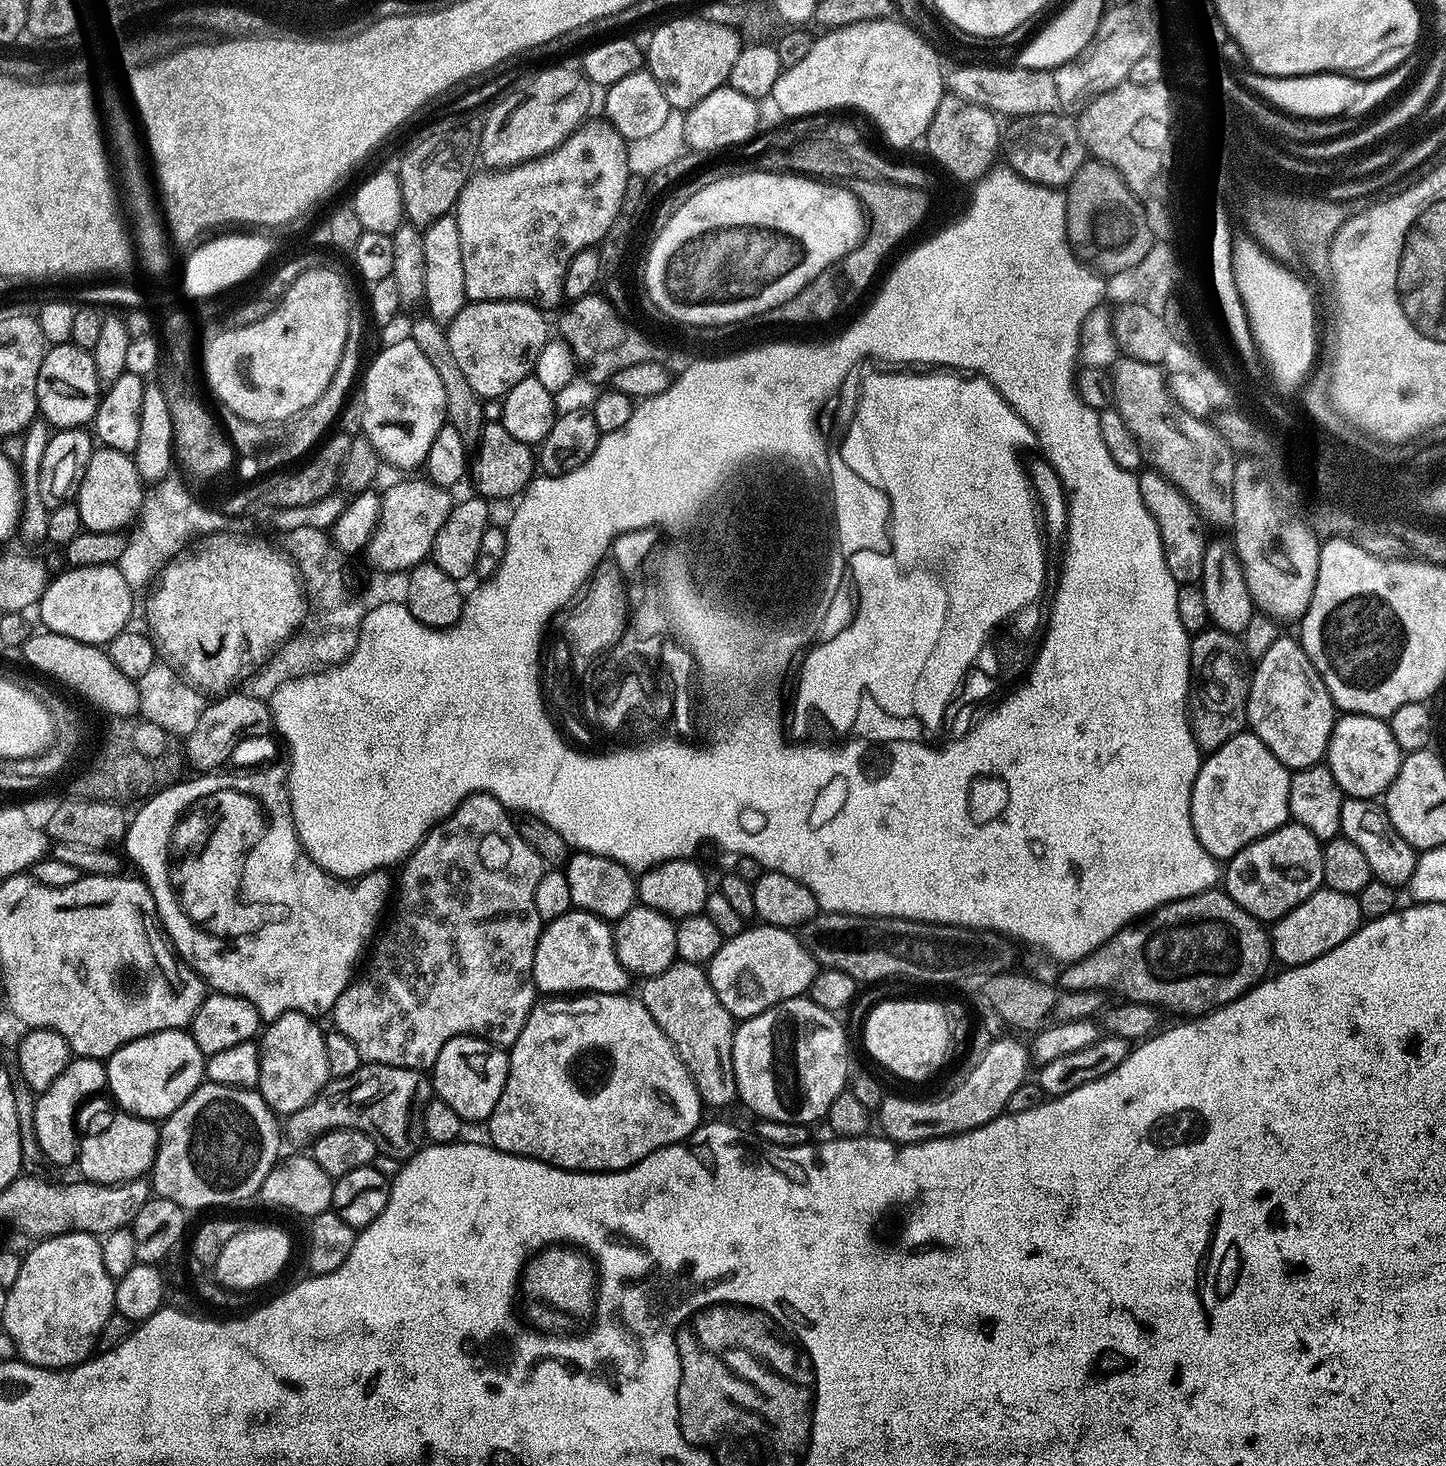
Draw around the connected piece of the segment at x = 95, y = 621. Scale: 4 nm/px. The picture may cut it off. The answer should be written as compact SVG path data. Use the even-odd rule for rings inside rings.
M116 564L69 567L61 576L53 575L38 605L45 629L84 644L106 646L129 627L134 593Z

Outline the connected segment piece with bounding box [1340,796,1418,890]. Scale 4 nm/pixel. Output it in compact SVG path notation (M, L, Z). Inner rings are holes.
M1349 796L1342 802L1340 835L1345 836L1350 842L1354 842L1354 846L1358 846L1358 850L1362 850L1366 862L1370 862L1370 870L1375 879L1386 882L1391 888L1397 890L1403 889L1403 884L1404 887L1411 885L1412 875L1416 869L1417 849L1412 848L1410 842L1406 842L1406 838L1402 838L1402 834L1398 834L1398 830L1394 830L1387 812L1384 811L1383 807L1375 799L1363 800L1357 796Z

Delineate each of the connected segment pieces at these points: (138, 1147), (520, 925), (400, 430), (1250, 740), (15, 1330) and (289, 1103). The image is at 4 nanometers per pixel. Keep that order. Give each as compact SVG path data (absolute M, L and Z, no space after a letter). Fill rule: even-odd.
M123 1110L116 1113L97 1132L88 1132L78 1140L78 1169L83 1179L93 1184L125 1184L147 1177L156 1161L156 1147L160 1145L157 1125Z
M473 792L453 810L447 820L427 832L422 843L403 861L403 868L404 873L401 874L400 880L398 876L398 895L394 900L396 921L389 926L384 937L381 935L375 941L376 953L373 954L364 977L361 980L360 977L353 979L332 1007L330 1019L336 1023L333 1024L335 1031L346 1034L346 1038L354 1042L361 1061L417 1070L430 1070L438 1058L438 1053L442 1051L442 1046L446 1046L446 1042L450 1042L450 1038L455 1036L478 1036L492 1044L511 1046L518 1034L522 1034L522 1026L526 1026L526 1018L538 1002L538 989L532 977L532 967L534 950L540 941L542 921L538 909L534 907L534 890L546 871L544 860L522 840L516 829L516 820L510 815L509 809L505 808L502 802L498 802L498 798L488 792Z
M410 338L388 344L363 373L364 430L362 436L373 444L379 459L396 468L419 469L430 454L438 430L446 423L448 407L442 378Z
M1250 730L1240 732L1203 757L1190 798L1198 842L1218 862L1227 862L1258 838L1289 823L1292 772Z
M71 1232L41 1239L27 1253L23 1253L18 1278L6 1291L6 1314L2 1317L2 1331L14 1338L19 1359L39 1368L63 1370L84 1363L97 1351L98 1341L106 1322L116 1307L116 1281L102 1266L100 1240L89 1232Z
M284 1012L278 1019L271 1021L259 1037L260 1082L258 1091L260 1097L268 1103L273 1112L281 1117L287 1118L293 1112L302 1110L302 1106L309 1104L328 1085L330 1077L326 1062L326 1046L324 1045L325 1029L319 1028L316 1024L319 1023L313 1017L301 1012Z

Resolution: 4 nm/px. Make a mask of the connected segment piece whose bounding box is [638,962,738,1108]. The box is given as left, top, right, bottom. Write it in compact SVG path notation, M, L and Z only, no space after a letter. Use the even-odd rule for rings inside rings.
M673 962L669 968L662 970L662 974L647 977L638 991L638 998L650 1010L650 1018L658 1022L662 1034L670 1038L674 1050L682 1058L682 1062L692 1075L694 1086L700 1095L701 1105L712 1108L724 1108L727 1104L737 1103L736 1075L732 1065L732 1033L734 1031L734 1018L718 1002L718 994L714 994L714 986L710 986L708 973L701 965Z

